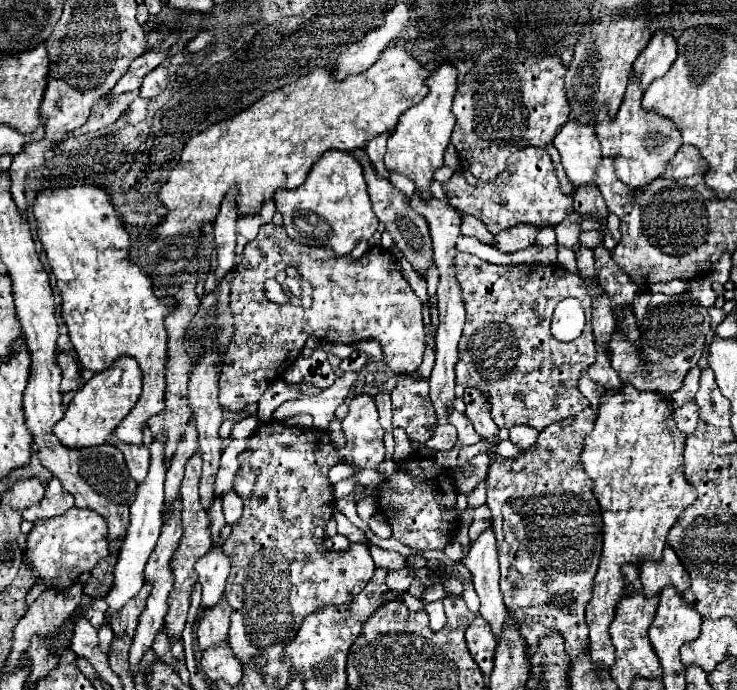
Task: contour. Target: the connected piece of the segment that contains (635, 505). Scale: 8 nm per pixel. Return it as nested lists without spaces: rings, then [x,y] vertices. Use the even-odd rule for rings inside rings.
[[[622,384],[620,390],[608,390],[604,400],[600,400],[598,418],[594,430],[586,436],[586,446],[582,452],[582,464],[586,474],[594,480],[594,496],[602,508],[604,520],[604,548],[598,566],[598,574],[594,578],[594,596],[586,608],[586,624],[590,628],[590,650],[592,662],[612,666],[614,662],[614,646],[608,634],[608,626],[614,620],[614,610],[618,600],[624,594],[624,576],[620,572],[622,564],[632,562],[640,564],[646,558],[660,560],[668,530],[674,526],[678,516],[696,502],[696,488],[684,476],[684,440],[686,434],[678,430],[672,414],[676,406],[668,400],[668,396],[658,392],[636,390],[630,384]]]

